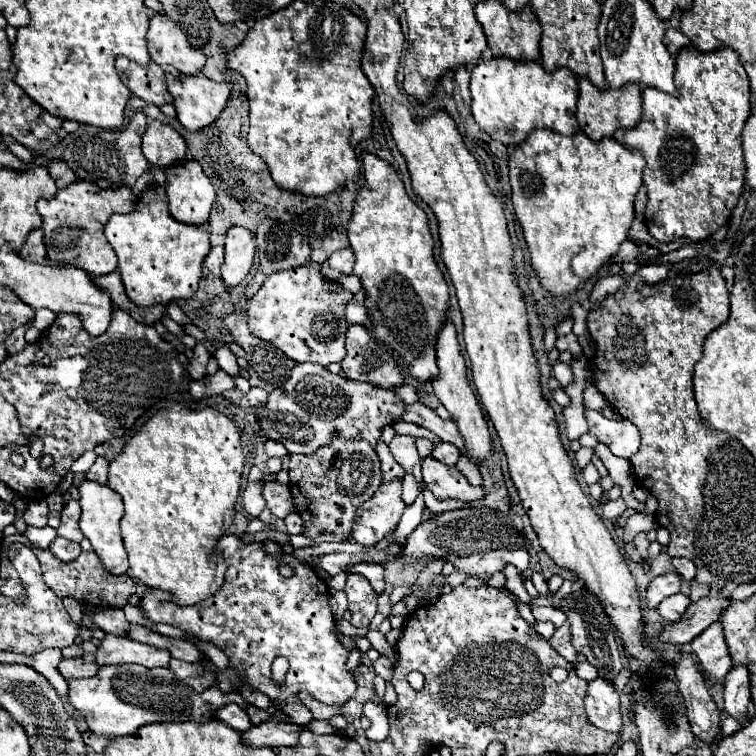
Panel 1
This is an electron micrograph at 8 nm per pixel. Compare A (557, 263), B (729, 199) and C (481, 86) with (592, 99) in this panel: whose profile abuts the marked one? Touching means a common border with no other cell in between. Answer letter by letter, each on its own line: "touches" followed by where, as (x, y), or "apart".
A: touches (593, 140)
B: touches (640, 119)
C: touches (576, 105)

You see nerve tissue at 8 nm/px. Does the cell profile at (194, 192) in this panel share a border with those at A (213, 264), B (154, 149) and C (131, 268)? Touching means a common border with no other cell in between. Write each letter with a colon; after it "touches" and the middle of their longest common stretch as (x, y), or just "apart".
A: apart
B: touches (174, 163)
C: touches (173, 216)

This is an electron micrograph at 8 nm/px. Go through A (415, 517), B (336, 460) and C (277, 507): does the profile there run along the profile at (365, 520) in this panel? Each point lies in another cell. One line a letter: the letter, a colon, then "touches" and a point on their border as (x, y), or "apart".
A: touches (398, 521)
B: touches (361, 504)
C: apart

